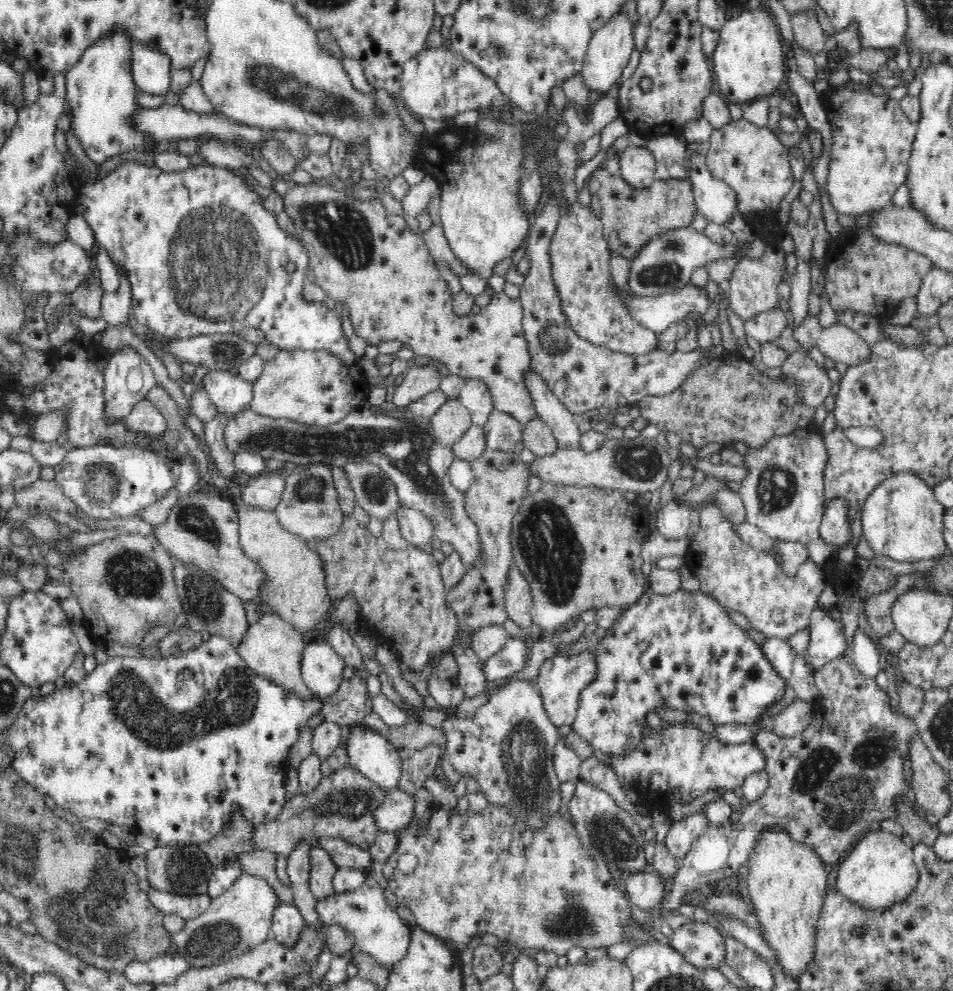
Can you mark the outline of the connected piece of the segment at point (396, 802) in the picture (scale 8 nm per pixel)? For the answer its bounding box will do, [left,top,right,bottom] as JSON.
[372,788,412,833]

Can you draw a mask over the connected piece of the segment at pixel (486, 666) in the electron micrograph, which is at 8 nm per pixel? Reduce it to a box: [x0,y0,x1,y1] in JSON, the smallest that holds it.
[481,635,527,681]

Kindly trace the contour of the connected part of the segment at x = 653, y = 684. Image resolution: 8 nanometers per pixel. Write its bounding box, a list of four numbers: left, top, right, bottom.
[572,588,785,755]

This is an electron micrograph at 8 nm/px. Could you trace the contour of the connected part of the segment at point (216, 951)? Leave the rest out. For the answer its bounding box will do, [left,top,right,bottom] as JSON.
[171,872,276,969]

